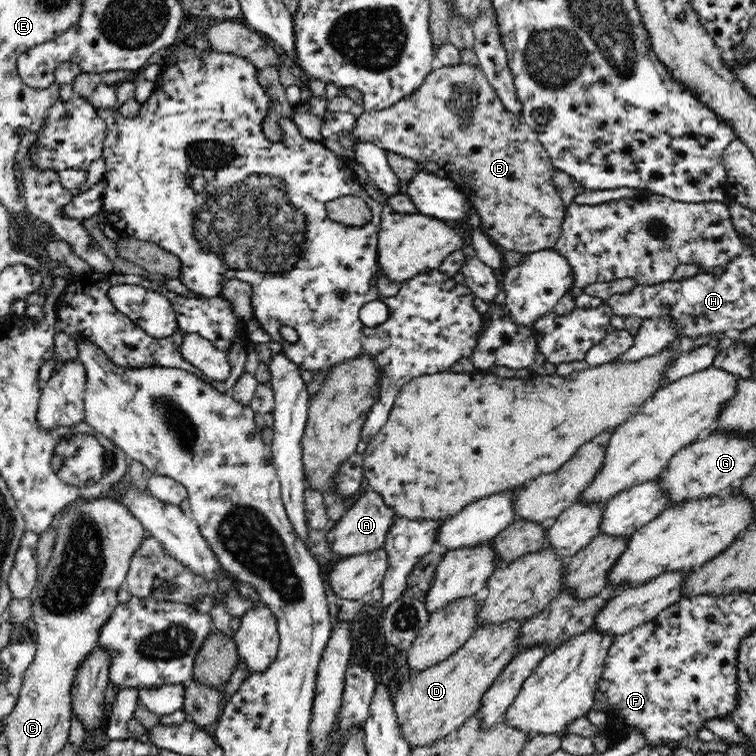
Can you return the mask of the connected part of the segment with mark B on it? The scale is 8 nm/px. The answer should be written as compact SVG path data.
M464 63L445 65L440 70L431 71L416 92L402 97L396 104L377 111L364 111L357 117L351 132L362 138L362 142L374 144L384 151L392 150L418 162L439 164L456 187L469 197L481 218L482 231L500 248L522 254L552 249L562 234L567 208L554 185L556 169L536 132L521 121L520 114L512 113L502 105L482 69Z

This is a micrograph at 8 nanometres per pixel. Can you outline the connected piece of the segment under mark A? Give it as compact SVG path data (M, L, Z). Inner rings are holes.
M368 488L328 532L327 544L331 545L332 553L336 553L338 559L382 549L394 520L395 509L388 507L379 493Z

